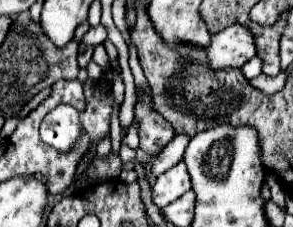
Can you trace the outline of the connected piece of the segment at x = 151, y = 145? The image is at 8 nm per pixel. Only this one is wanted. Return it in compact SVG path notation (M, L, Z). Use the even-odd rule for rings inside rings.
M146 90L142 98L136 102L134 112L138 118L140 148L150 156L156 156L174 138L174 130L158 112L152 110L150 90Z

